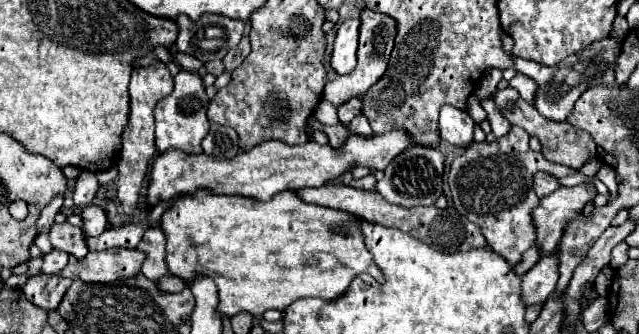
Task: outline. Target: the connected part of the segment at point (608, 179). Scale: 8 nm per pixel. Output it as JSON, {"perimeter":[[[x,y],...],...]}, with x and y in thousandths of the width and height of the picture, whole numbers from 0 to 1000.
{"perimeter":[[[944,491],[933,530],[941,539],[953,566],[953,605],[961,599],[967,581],[967,551],[964,545],[964,521],[961,515],[961,506],[950,491]]]}

